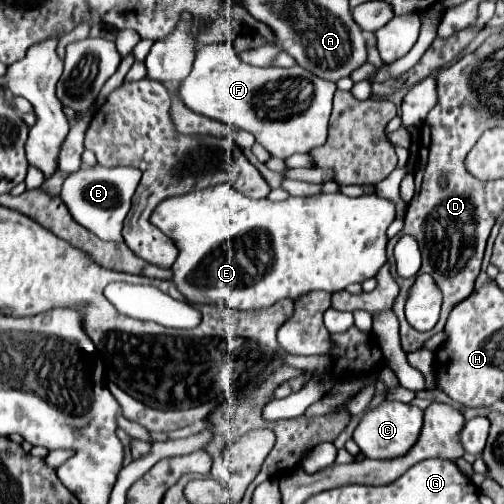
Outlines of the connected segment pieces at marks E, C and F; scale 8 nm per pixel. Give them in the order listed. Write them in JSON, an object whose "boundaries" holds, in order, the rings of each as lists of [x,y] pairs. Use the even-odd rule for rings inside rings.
{"boundaries":[[[[217,184],[217,186],[203,188],[203,190],[193,190],[193,192],[183,194],[183,196],[167,198],[151,214],[151,222],[155,226],[159,226],[159,230],[163,234],[167,234],[175,242],[177,250],[179,250],[179,256],[177,256],[171,270],[173,270],[173,282],[181,290],[181,294],[187,298],[187,302],[193,302],[193,304],[219,304],[219,302],[223,302],[225,306],[229,306],[233,310],[263,310],[263,308],[269,308],[269,306],[273,306],[275,302],[279,302],[283,298],[295,300],[295,298],[301,298],[303,294],[309,294],[309,292],[315,292],[315,290],[325,290],[325,292],[333,294],[333,292],[345,290],[353,282],[359,282],[359,284],[365,282],[367,278],[375,276],[379,272],[379,268],[387,262],[387,256],[385,256],[385,246],[387,246],[385,230],[393,220],[395,220],[395,206],[389,200],[379,198],[377,194],[351,198],[351,196],[345,196],[345,194],[337,192],[337,194],[315,194],[315,196],[307,196],[307,198],[291,198],[289,196],[287,200],[271,202],[269,198],[251,200],[251,198],[239,194],[237,190],[233,190],[229,184]]],[[[381,402],[377,408],[369,410],[363,420],[359,422],[353,440],[361,448],[361,452],[367,458],[373,460],[393,460],[401,458],[407,454],[415,442],[419,440],[423,428],[423,410],[413,406],[413,404],[403,404],[403,402]]],[[[231,42],[209,44],[209,46],[197,48],[193,68],[191,68],[189,76],[183,78],[179,88],[177,88],[177,98],[189,110],[193,110],[201,116],[213,118],[213,120],[221,120],[229,126],[237,126],[237,128],[243,128],[243,130],[251,132],[255,136],[255,140],[261,146],[265,146],[265,150],[271,156],[277,156],[281,160],[285,160],[287,156],[291,156],[295,152],[307,154],[309,150],[313,150],[313,148],[317,148],[325,142],[327,124],[329,124],[329,116],[331,116],[333,94],[335,94],[335,82],[327,82],[327,80],[311,74],[309,70],[303,70],[301,66],[293,66],[293,68],[277,68],[277,66],[257,68],[257,66],[245,64],[235,54]],[[301,94],[307,94],[305,102],[303,100],[297,102]]]]}

